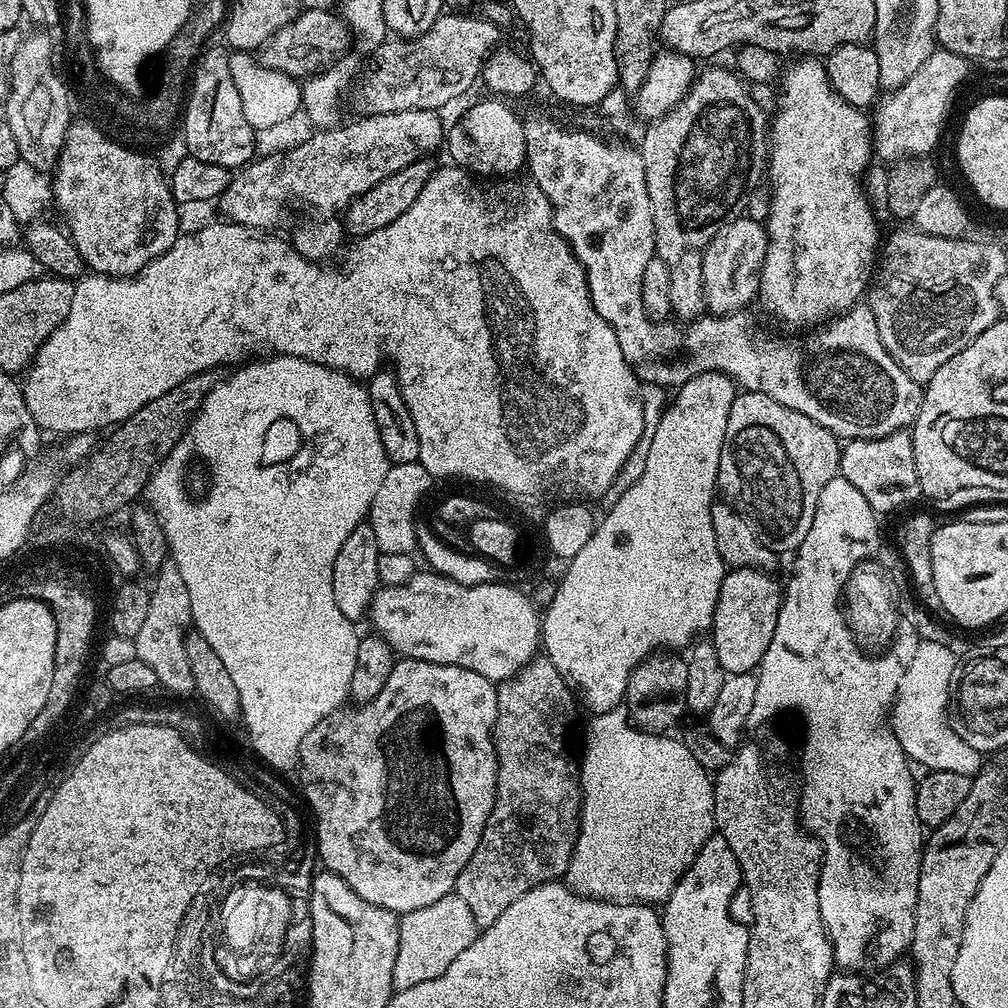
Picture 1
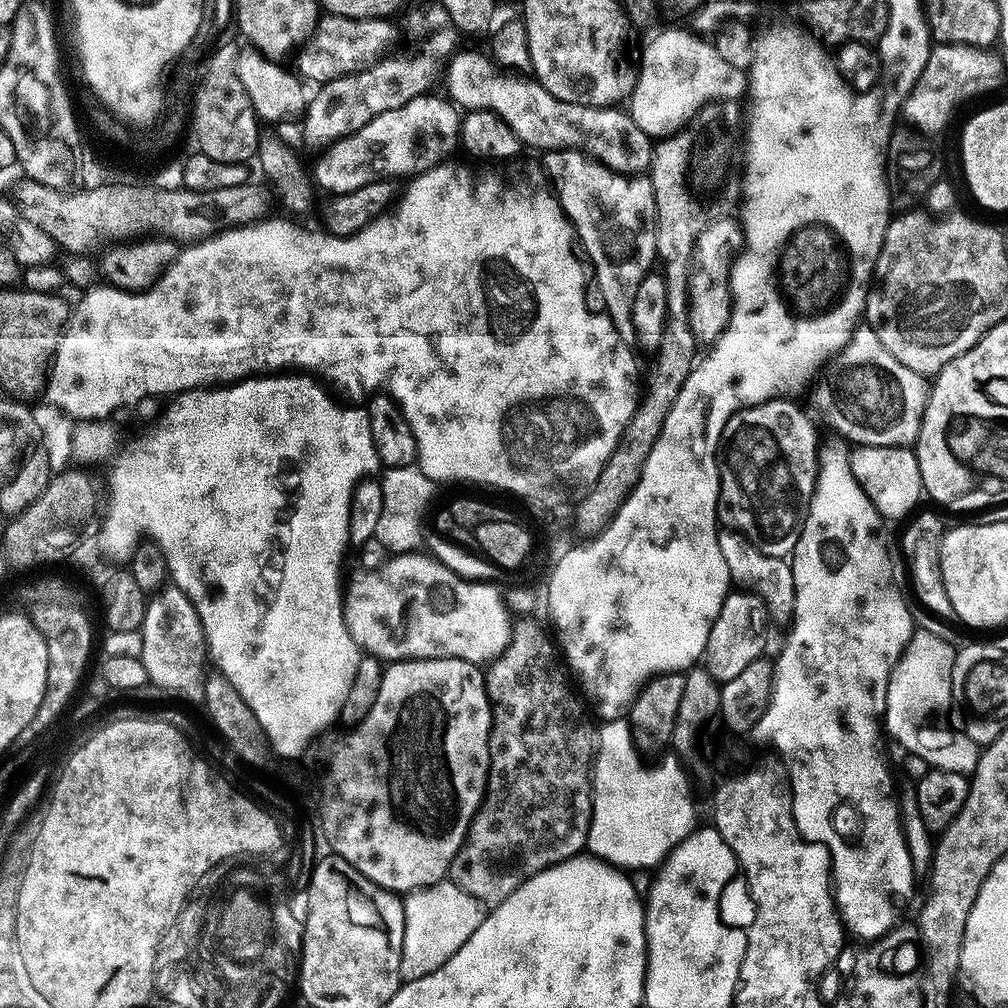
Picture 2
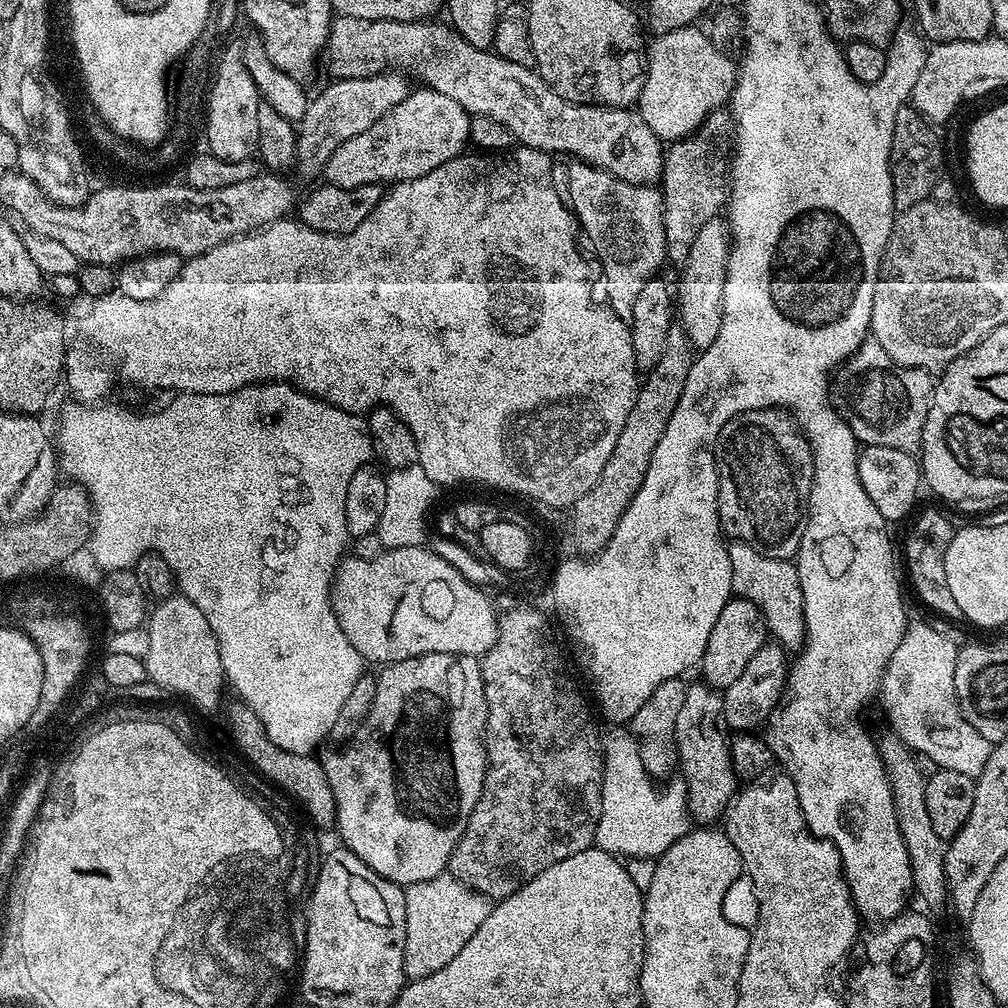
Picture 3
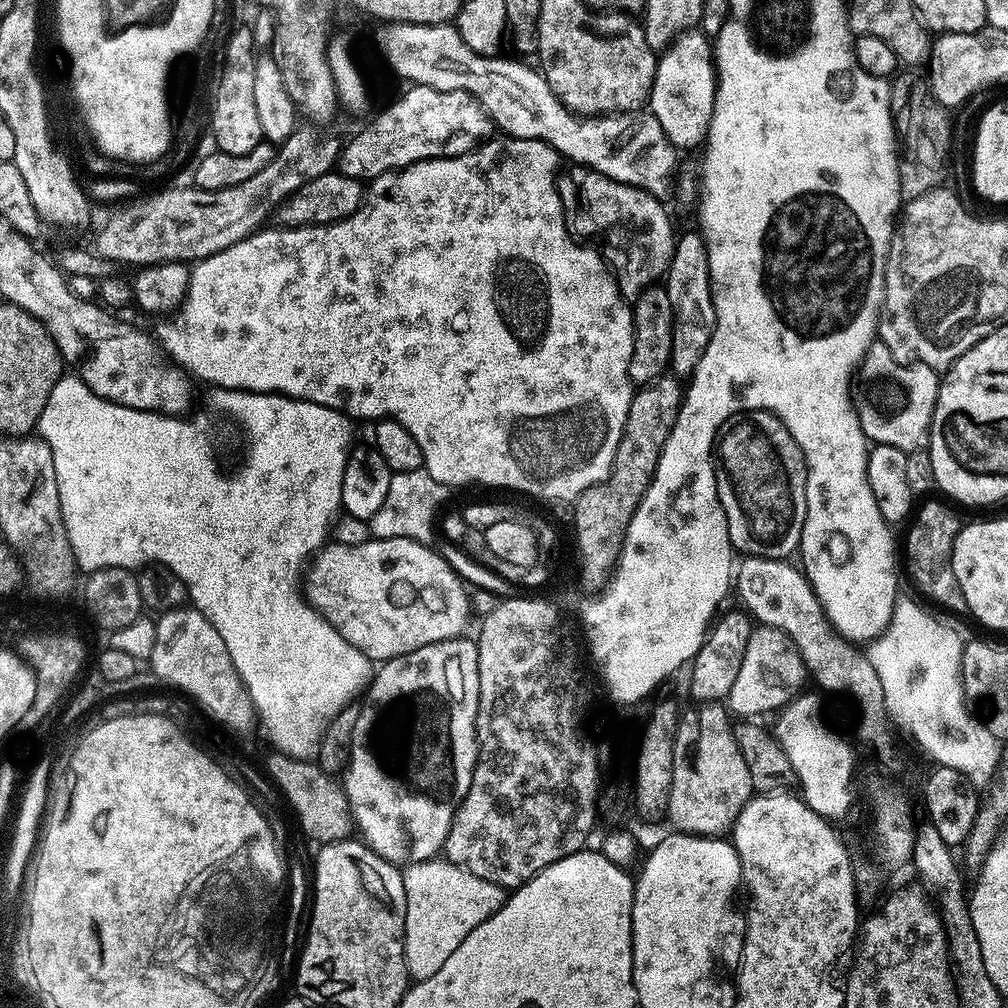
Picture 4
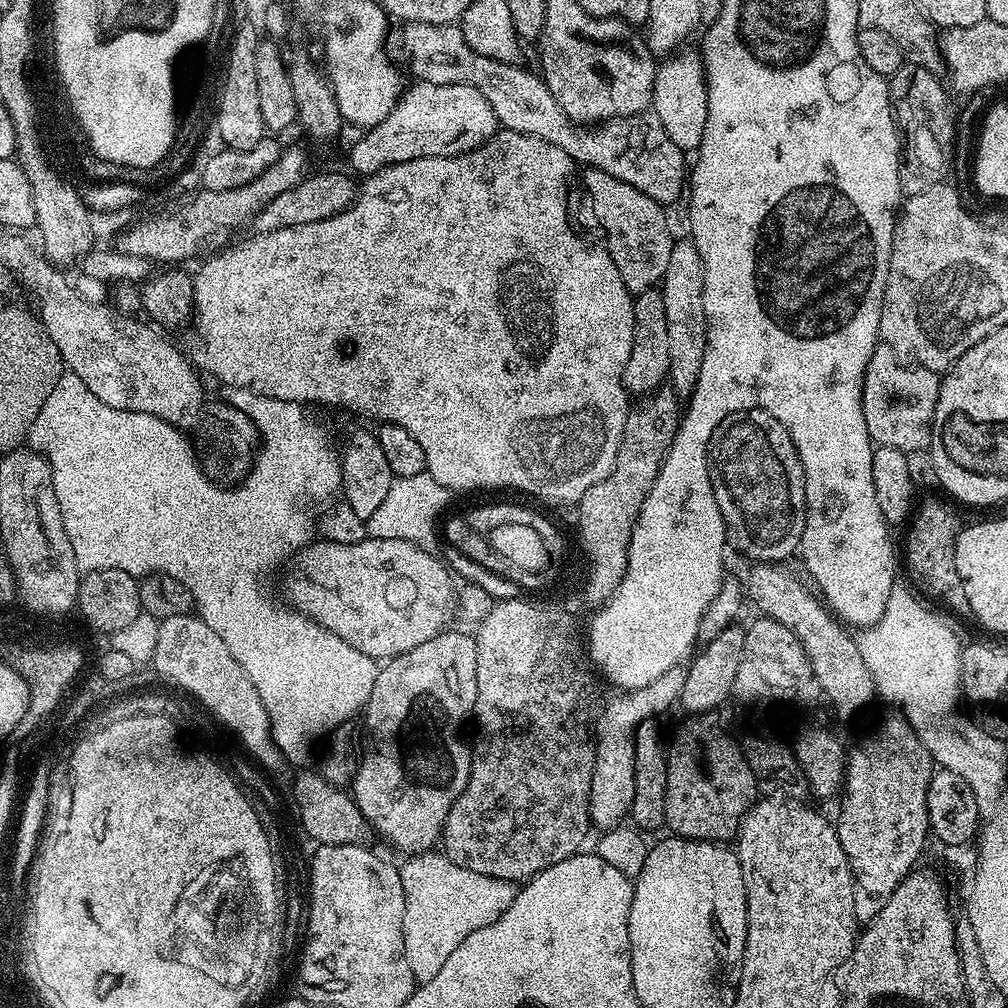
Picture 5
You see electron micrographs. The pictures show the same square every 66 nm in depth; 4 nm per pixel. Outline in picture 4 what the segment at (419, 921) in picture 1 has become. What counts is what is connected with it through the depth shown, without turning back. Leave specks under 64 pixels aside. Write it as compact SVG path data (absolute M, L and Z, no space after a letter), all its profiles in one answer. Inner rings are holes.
M446 858L407 865L403 874L406 890L404 957L408 974L413 981L434 978L434 974L446 966L446 958L462 946L466 937L503 906L506 892L492 882L474 878L474 874Z

